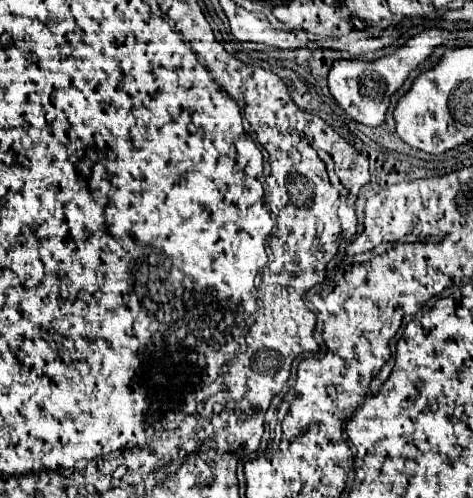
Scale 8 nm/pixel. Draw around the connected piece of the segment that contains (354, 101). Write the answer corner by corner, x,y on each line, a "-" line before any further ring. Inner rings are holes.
439,29
423,31
407,41
405,47
397,49
397,53
387,55
377,61
335,61
335,65
329,71
329,91
337,99
337,103
345,109
349,117
353,117
357,123
379,127
385,123
385,113
389,107
391,95
403,85
403,81
415,71
427,57
433,55
433,51
447,43
447,33

